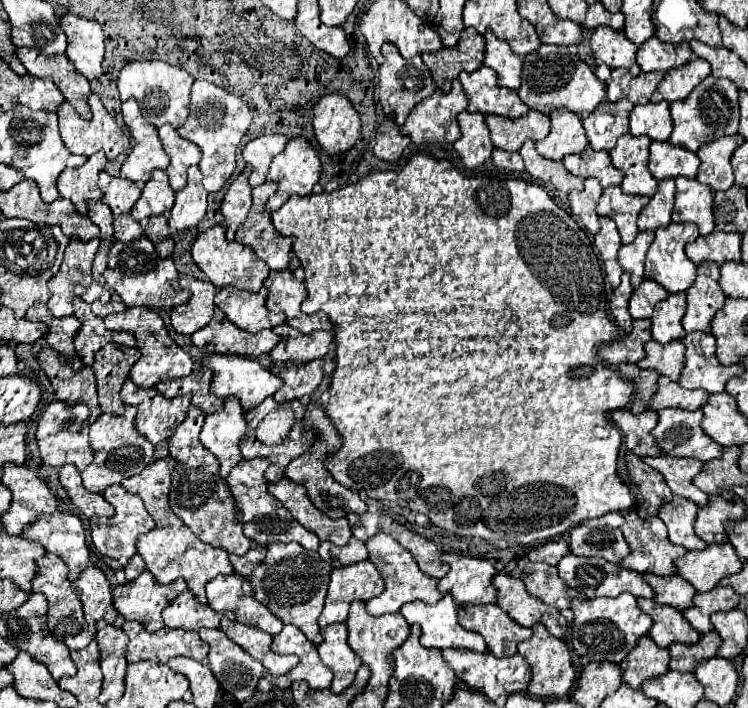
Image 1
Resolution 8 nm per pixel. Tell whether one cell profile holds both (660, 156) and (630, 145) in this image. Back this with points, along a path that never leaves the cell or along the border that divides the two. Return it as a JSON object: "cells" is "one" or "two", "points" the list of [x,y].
{"cells":"two","points":[[652,140],[650,146],[648,166],[651,175],[653,175],[655,179],[658,179],[658,182]]}

